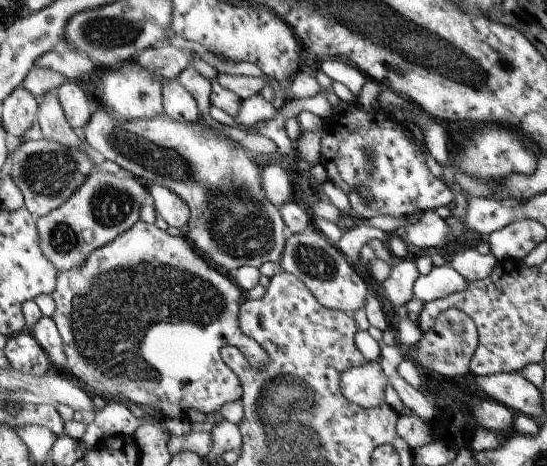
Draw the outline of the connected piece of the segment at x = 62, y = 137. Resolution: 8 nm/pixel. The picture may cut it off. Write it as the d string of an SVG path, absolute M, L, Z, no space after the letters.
M49 93L43 95L43 102L36 113L37 125L45 139L54 141L68 148L83 149L81 142L73 132L73 128L65 121L58 99Z

